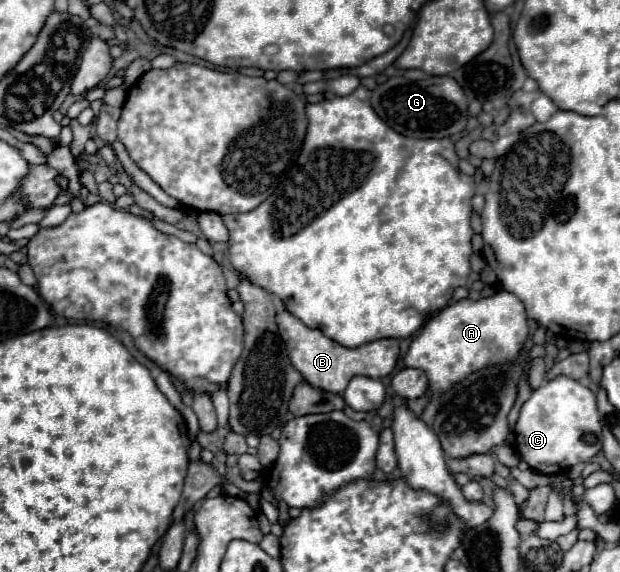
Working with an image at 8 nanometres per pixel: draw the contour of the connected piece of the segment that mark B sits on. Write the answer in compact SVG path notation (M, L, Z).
M281 309L275 315L275 321L277 321L279 335L285 343L285 349L289 353L289 359L295 365L295 369L303 375L303 379L307 383L311 383L319 389L327 389L331 393L345 391L347 383L355 375L365 375L365 377L373 377L373 379L381 379L381 377L389 375L397 363L395 357L399 357L397 339L377 339L377 341L365 343L361 347L349 349L349 347L343 347L343 345L335 343L333 339L325 337L319 329L307 327L303 321L293 317L285 309Z

